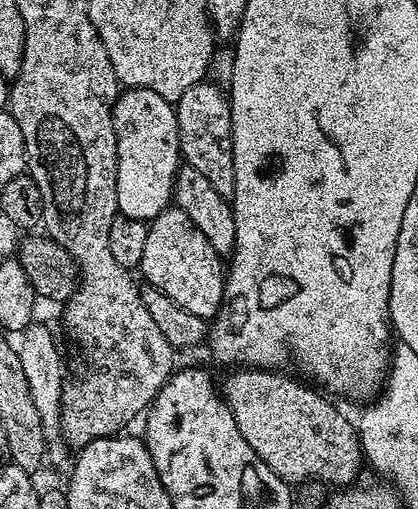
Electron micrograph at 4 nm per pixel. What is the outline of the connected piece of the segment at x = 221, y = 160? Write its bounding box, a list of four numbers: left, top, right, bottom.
[175,82,234,198]

